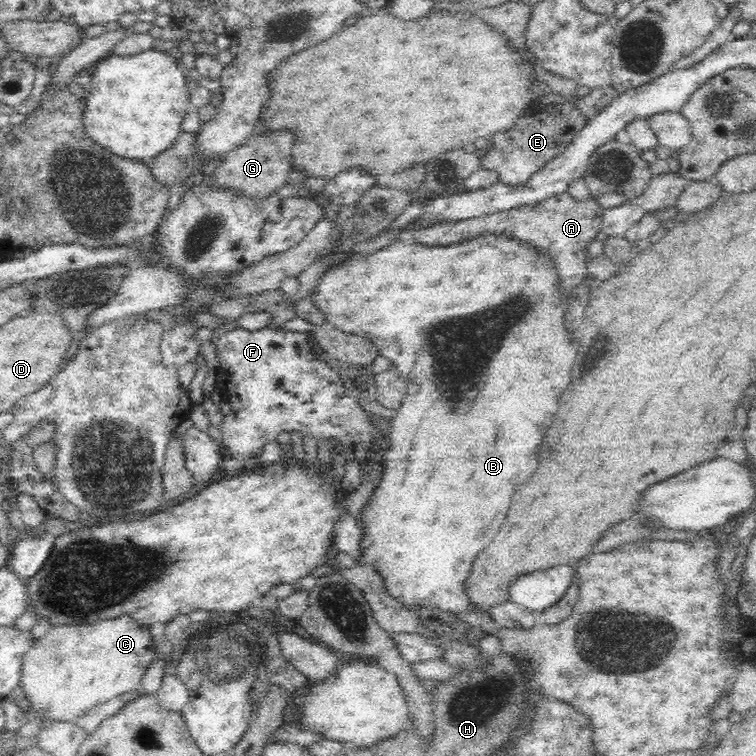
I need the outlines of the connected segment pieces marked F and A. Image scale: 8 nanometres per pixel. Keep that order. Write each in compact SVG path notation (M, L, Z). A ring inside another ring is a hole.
M231 327L216 336L219 381L230 394L232 406L232 410L219 426L225 456L242 460L258 456L267 442L274 440L281 433L295 431L317 441L326 440L334 449L333 454L342 456L347 461L354 458L363 472L363 462L371 458L371 440L376 431L368 425L368 413L354 397L346 393L340 373L334 371L326 358L322 360L314 352L308 342L310 338L314 338L312 332L294 332L279 327L256 331Z
M568 191L561 192L535 205L521 205L506 211L487 214L458 220L446 219L432 225L416 228L413 231L416 243L430 246L446 246L456 244L482 233L496 233L512 235L522 241L537 245L540 250L548 252L557 262L560 280L566 288L574 284L582 284L588 273L588 246L597 238L602 237L602 216L604 209L589 197L578 201ZM566 278L566 280L564 280ZM576 278L576 280L572 280Z

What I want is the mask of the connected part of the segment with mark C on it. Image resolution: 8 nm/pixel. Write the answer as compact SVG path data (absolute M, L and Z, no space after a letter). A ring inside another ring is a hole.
M121 614L86 624L57 624L50 632L38 638L36 644L24 654L24 676L18 692L36 709L42 709L44 718L39 721L39 726L56 719L76 722L77 716L92 705L140 689L142 678L150 665L161 658L154 648L156 642L152 638L150 628L150 625L136 622L130 614Z

